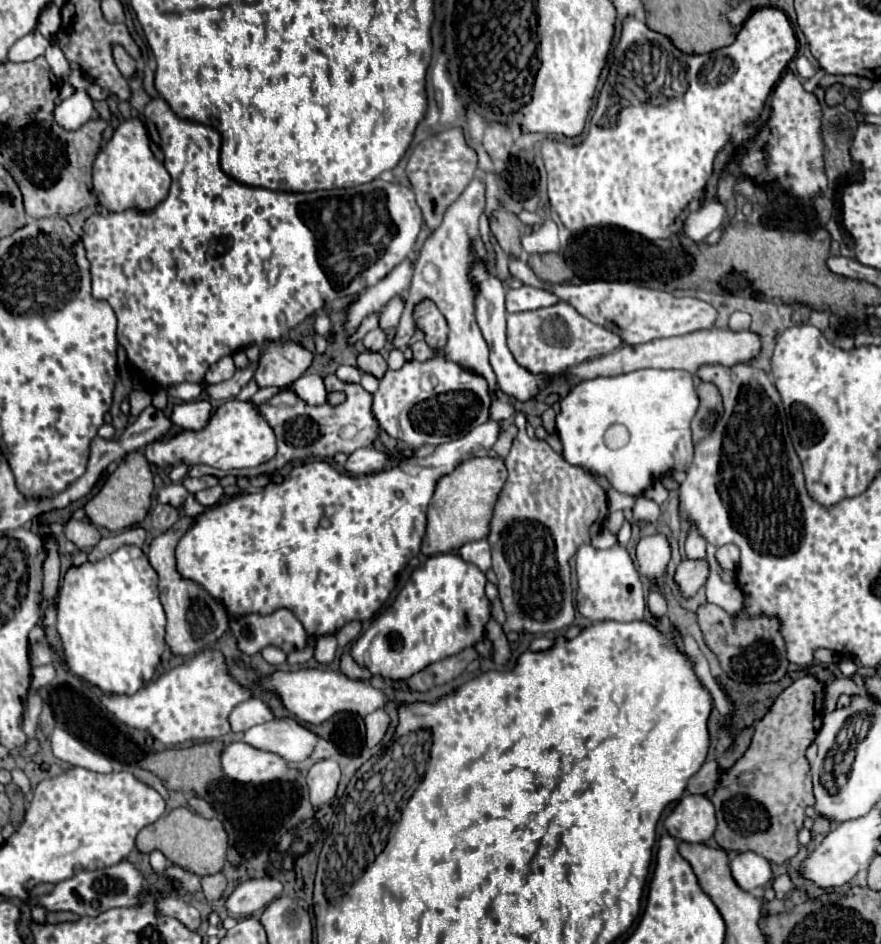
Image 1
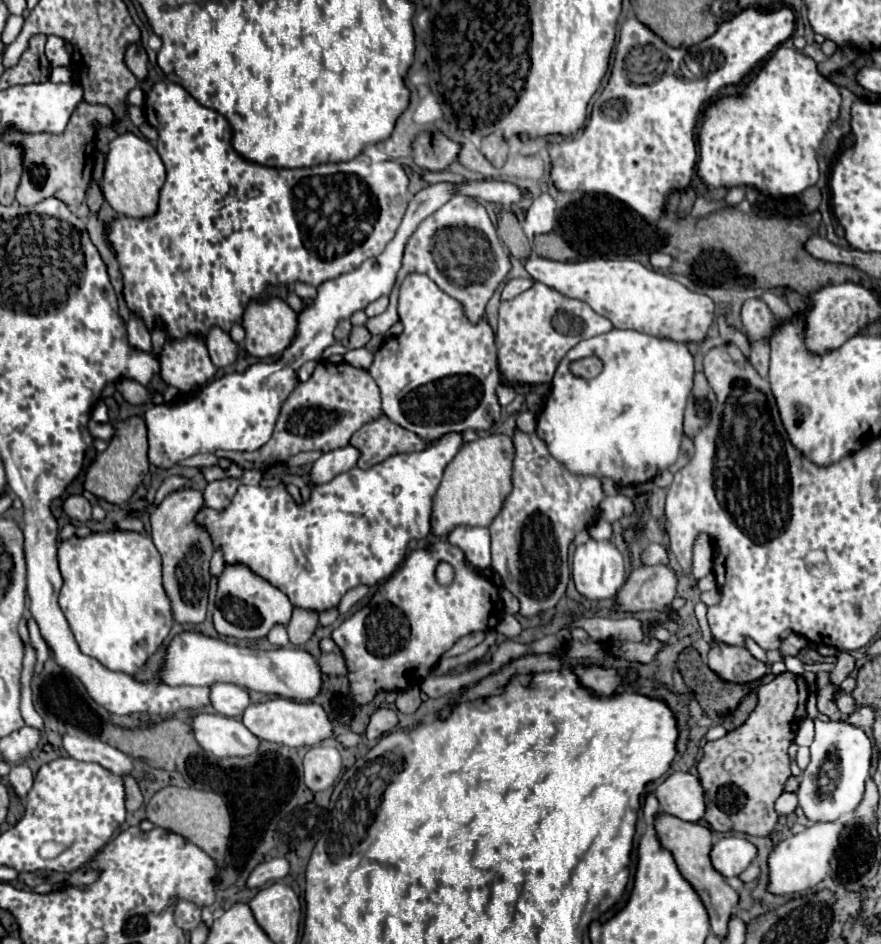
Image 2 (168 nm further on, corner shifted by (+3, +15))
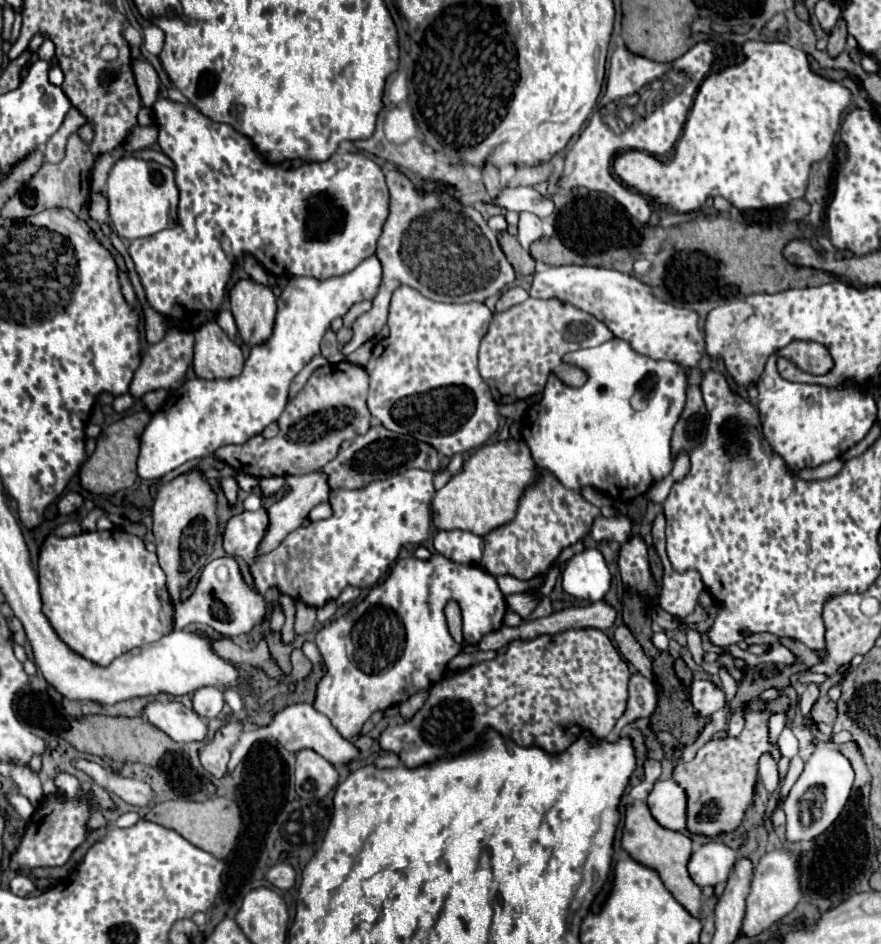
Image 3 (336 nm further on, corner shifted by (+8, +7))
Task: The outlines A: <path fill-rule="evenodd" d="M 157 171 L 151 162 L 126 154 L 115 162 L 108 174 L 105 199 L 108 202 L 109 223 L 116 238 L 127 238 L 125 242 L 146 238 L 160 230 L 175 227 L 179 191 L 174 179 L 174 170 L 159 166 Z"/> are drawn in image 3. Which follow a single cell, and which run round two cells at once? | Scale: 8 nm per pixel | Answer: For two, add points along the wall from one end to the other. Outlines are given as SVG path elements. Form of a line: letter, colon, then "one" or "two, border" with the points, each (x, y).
A: one

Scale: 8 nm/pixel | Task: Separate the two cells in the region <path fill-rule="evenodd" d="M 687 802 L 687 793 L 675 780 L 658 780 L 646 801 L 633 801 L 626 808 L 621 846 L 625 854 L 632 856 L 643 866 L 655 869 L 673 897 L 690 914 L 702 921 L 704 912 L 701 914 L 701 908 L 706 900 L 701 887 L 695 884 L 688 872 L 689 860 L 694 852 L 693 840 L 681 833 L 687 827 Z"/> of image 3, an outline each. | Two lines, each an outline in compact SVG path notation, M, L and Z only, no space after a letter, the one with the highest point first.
M660 779L647 797L653 818L669 830L683 832L687 827L687 793L675 780Z
M633 801L626 808L625 826L621 846L625 854L633 857L634 860L653 868L661 876L663 884L673 897L684 906L699 921L702 921L704 912L701 914L703 903L706 904L701 887L695 884L688 872L688 864L693 851L693 840L685 834L669 830L661 826L649 810L646 801Z

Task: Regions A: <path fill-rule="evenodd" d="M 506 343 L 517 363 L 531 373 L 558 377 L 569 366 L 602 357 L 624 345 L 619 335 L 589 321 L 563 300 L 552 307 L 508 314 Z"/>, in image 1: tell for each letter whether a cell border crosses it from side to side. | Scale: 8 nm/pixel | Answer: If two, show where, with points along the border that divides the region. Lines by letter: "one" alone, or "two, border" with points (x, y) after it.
A: one

